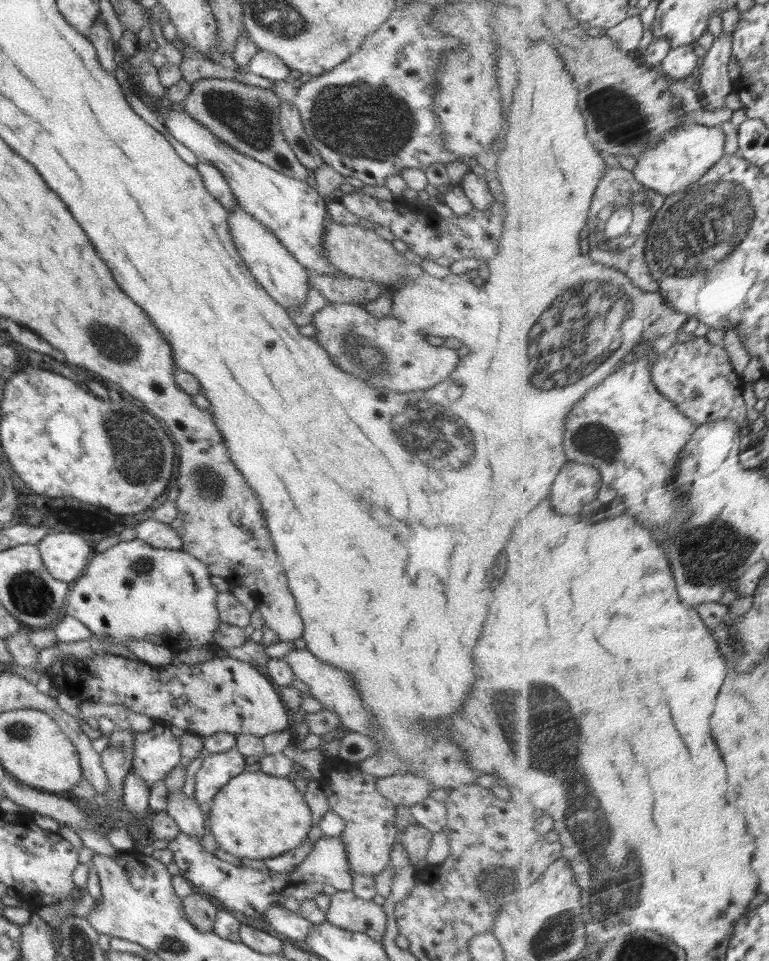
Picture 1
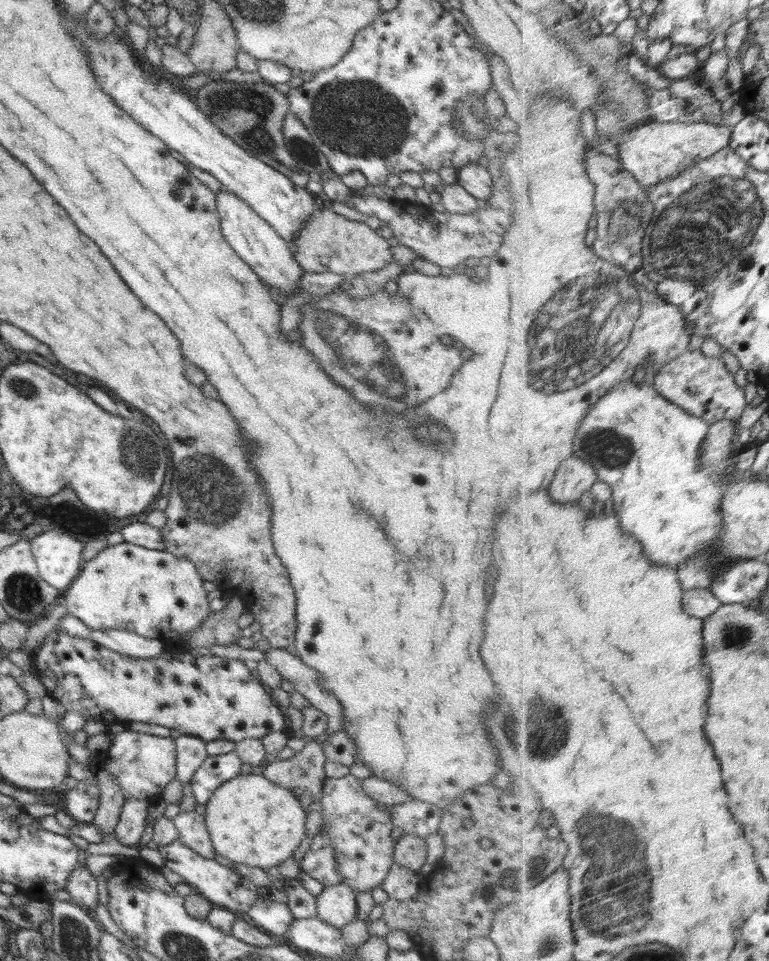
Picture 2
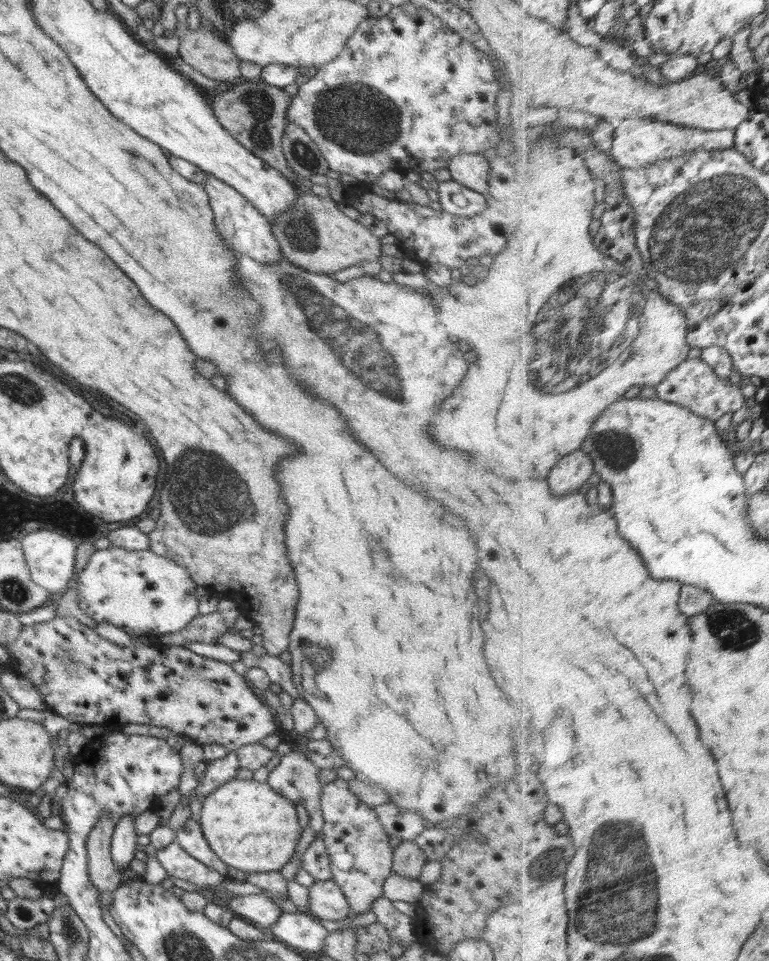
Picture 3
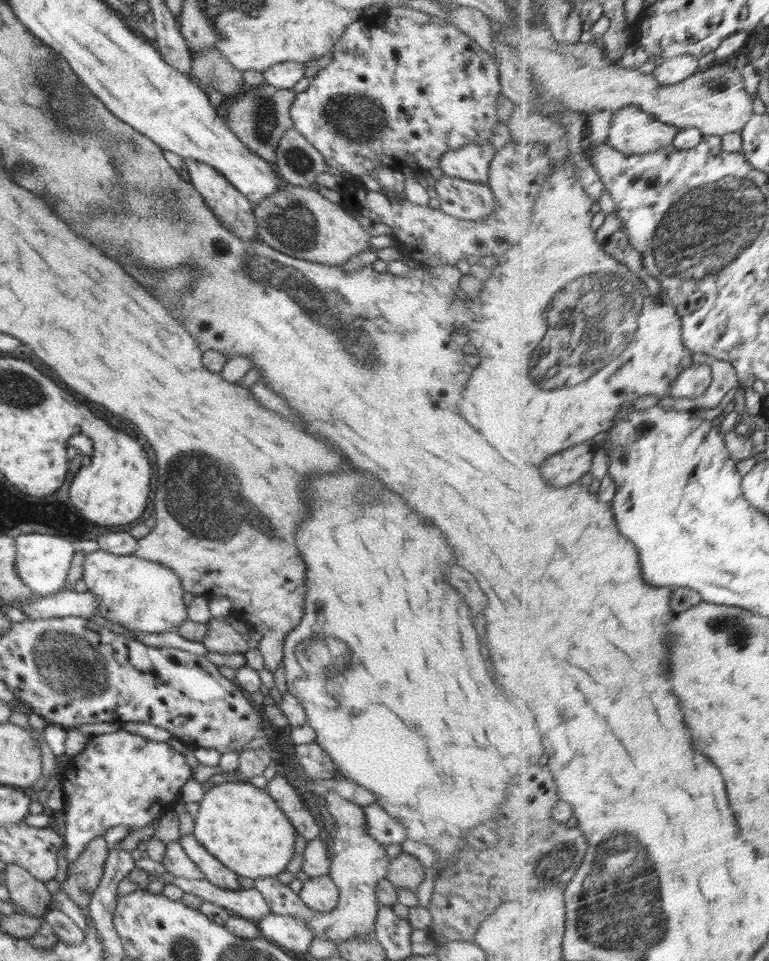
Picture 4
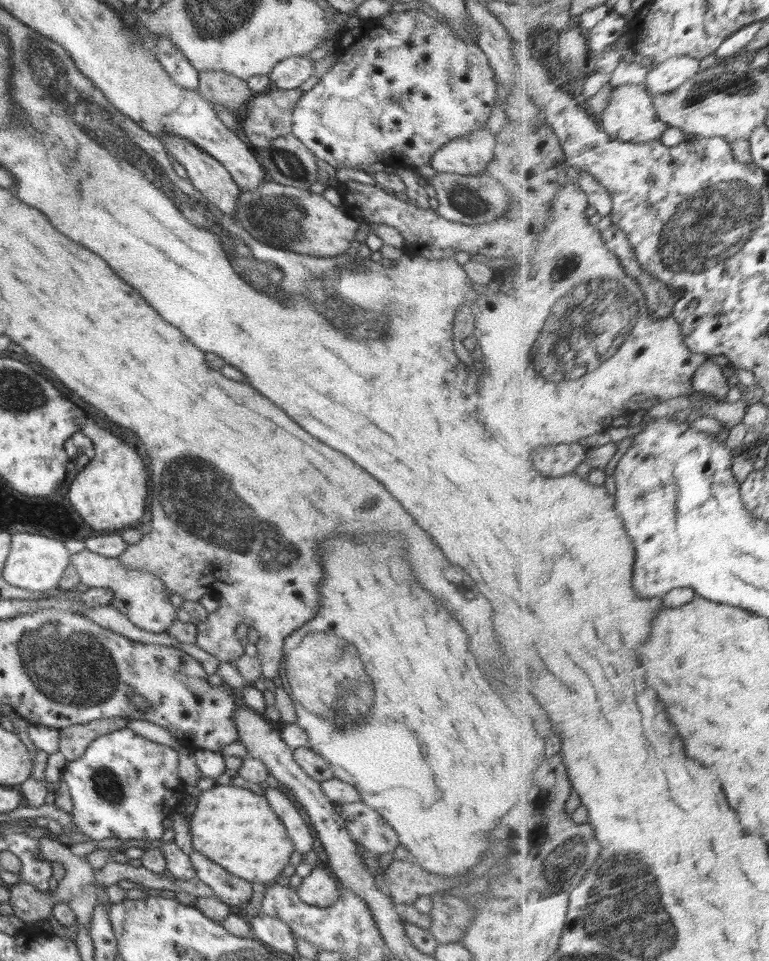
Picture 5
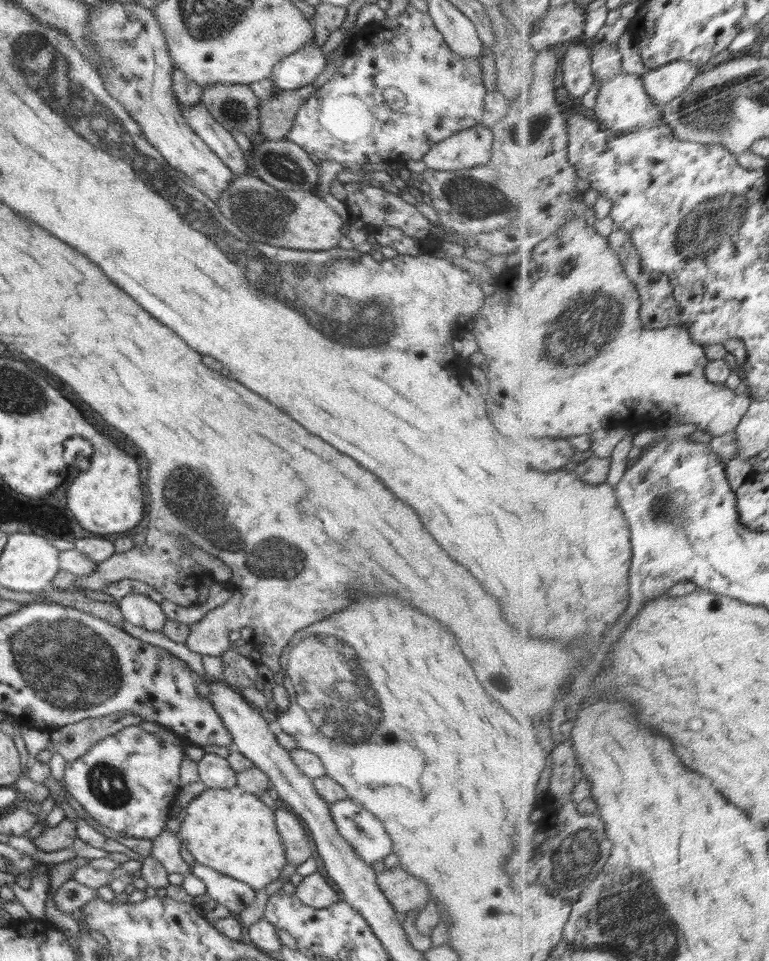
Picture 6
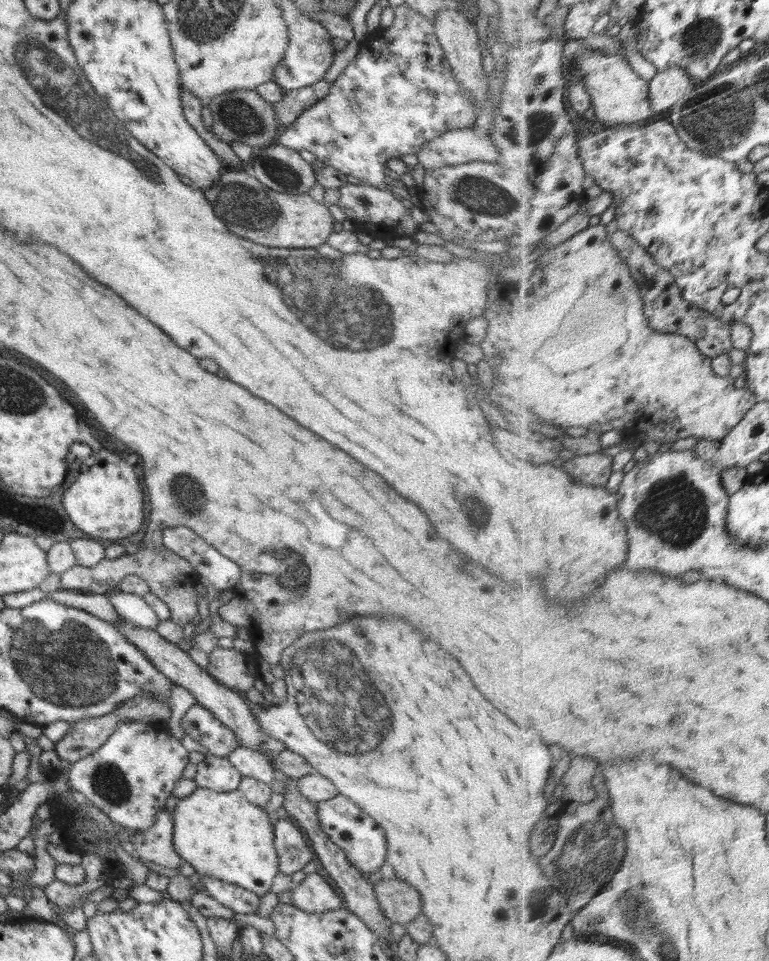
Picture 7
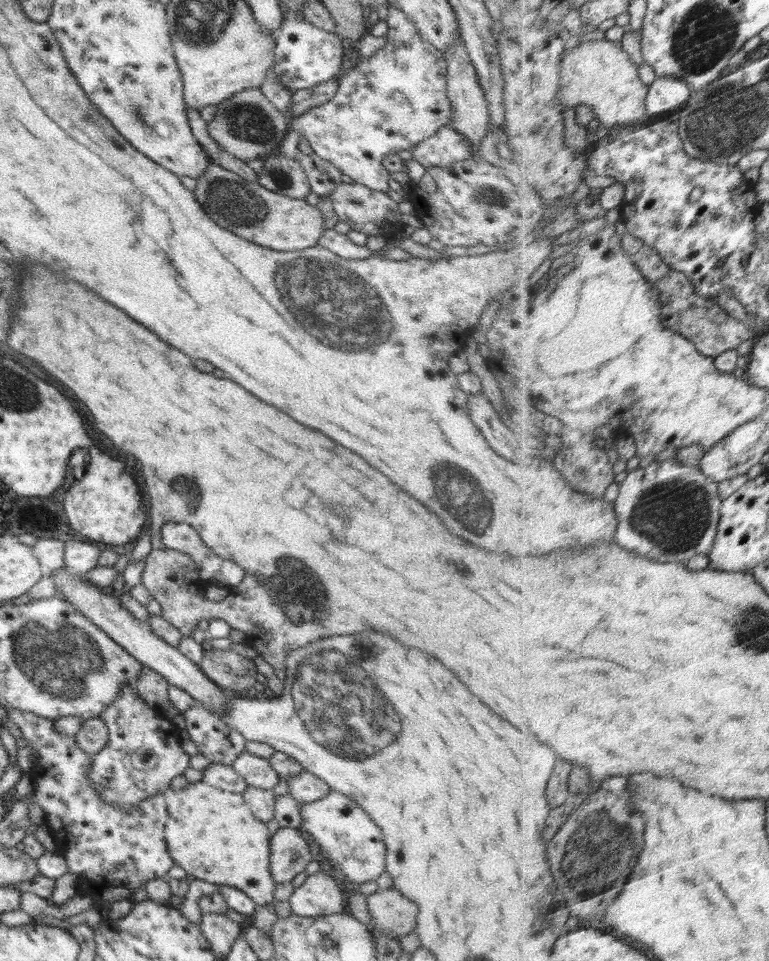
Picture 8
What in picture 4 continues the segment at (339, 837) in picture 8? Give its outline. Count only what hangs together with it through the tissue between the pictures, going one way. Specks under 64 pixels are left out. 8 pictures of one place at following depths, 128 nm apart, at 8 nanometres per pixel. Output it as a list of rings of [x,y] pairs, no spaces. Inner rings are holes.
[[[376,802],[362,806],[367,822],[368,834],[375,838],[382,846],[388,844],[402,844],[407,839],[405,828],[397,818],[388,814]]]

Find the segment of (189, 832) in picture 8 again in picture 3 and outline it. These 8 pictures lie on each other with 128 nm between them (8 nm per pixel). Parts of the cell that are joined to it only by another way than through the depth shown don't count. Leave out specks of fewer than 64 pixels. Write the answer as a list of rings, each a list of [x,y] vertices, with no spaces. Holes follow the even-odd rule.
[[[230,779],[213,790],[203,801],[200,826],[210,848],[225,862],[246,874],[279,872],[298,846],[302,829],[298,825],[295,804],[278,794],[268,783],[255,779]]]

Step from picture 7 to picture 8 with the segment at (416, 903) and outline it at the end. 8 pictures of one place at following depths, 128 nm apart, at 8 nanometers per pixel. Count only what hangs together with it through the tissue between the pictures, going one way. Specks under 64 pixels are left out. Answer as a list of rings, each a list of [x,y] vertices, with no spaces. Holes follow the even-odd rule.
[[[378,889],[366,898],[376,928],[391,930],[399,938],[415,930],[419,908],[398,889]]]

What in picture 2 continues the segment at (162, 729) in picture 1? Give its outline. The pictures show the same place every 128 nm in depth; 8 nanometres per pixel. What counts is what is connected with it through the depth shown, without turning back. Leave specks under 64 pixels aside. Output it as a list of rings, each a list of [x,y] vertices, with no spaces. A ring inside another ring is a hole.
[[[118,728],[113,730],[110,748],[101,755],[101,758],[111,763],[111,767],[107,769],[120,785],[125,800],[134,797],[146,802],[154,801],[160,798],[166,785],[176,779],[175,740],[170,737],[156,737],[152,734]]]

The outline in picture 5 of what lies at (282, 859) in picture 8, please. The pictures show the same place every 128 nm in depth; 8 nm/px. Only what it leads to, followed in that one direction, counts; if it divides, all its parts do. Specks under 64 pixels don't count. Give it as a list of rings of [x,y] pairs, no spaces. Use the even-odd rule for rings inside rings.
[[[268,787],[265,790],[265,797],[269,805],[272,806],[274,814],[283,824],[284,829],[287,830],[287,835],[292,839],[295,850],[300,854],[310,852],[312,844],[314,844],[312,829],[306,824],[294,803],[286,797],[286,794],[280,791],[280,787]]]

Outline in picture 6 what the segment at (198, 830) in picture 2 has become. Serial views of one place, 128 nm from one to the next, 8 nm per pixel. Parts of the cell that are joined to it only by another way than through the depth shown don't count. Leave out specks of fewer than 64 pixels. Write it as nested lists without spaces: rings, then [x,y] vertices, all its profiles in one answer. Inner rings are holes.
[[[196,860],[190,873],[206,885],[206,893],[216,902],[227,906],[234,915],[254,902],[255,890],[249,884],[228,878]]]

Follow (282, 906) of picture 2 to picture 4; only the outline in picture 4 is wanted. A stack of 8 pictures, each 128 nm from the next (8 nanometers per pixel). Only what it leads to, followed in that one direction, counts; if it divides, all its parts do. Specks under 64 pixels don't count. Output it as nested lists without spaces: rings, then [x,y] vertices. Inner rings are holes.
[[[174,877],[168,884],[175,884],[184,893],[200,896],[203,901],[221,906],[232,914],[255,923],[272,913],[261,892],[254,887],[235,891],[216,886],[205,879],[180,877]]]

